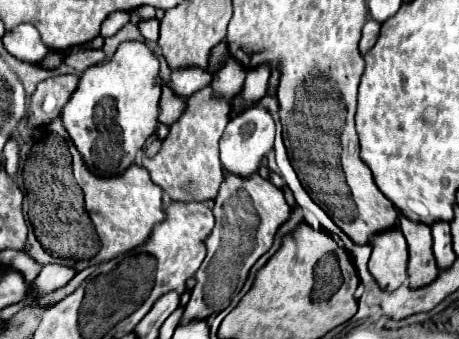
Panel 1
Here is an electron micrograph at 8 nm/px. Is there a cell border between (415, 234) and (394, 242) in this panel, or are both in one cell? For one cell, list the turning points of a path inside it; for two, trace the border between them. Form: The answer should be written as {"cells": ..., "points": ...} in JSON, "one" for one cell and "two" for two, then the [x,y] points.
{"cells":"two","points":[[399,227],[408,245],[409,258],[407,267],[407,283]]}

